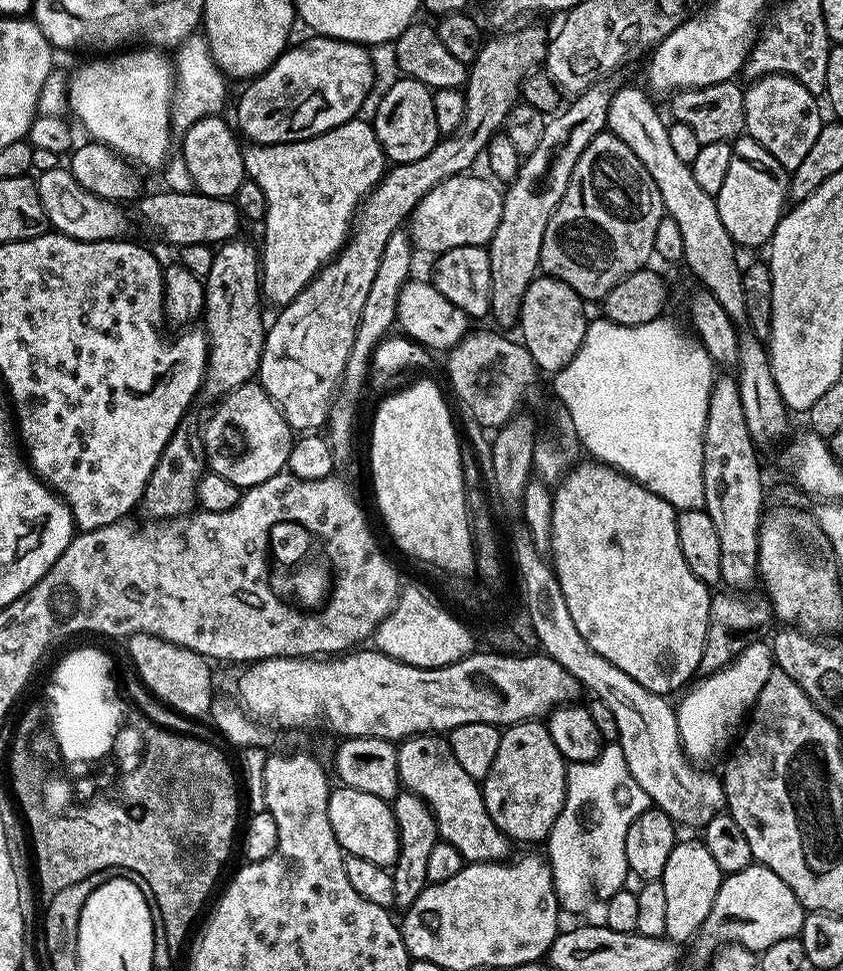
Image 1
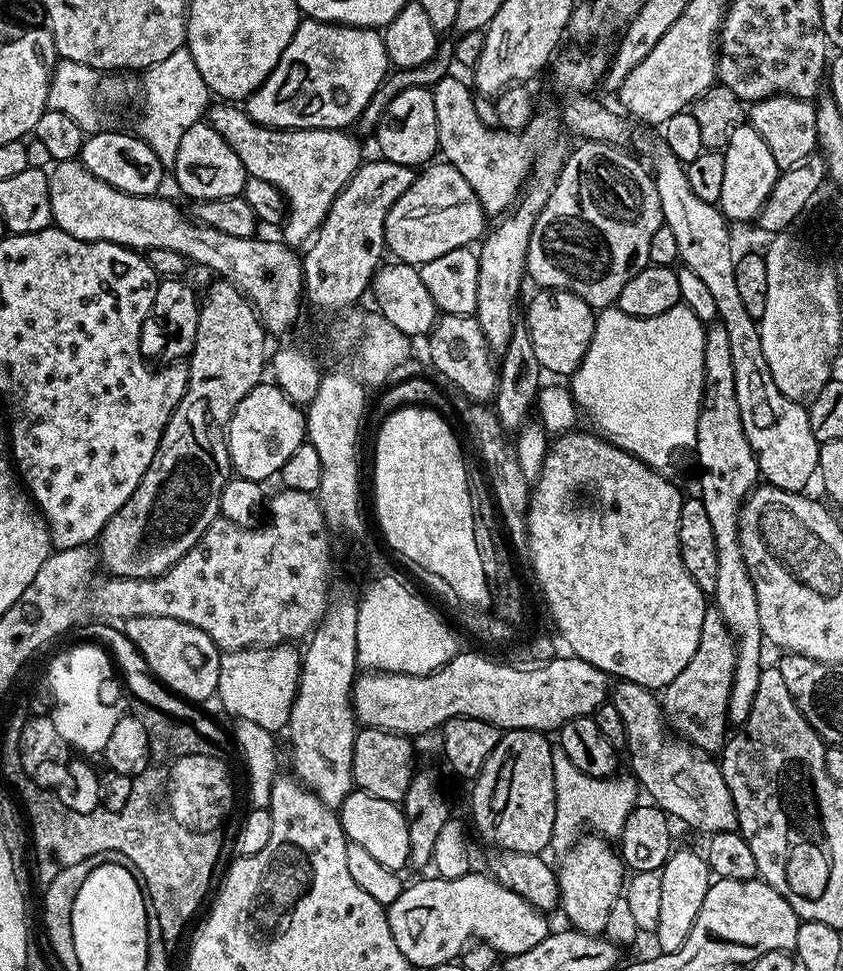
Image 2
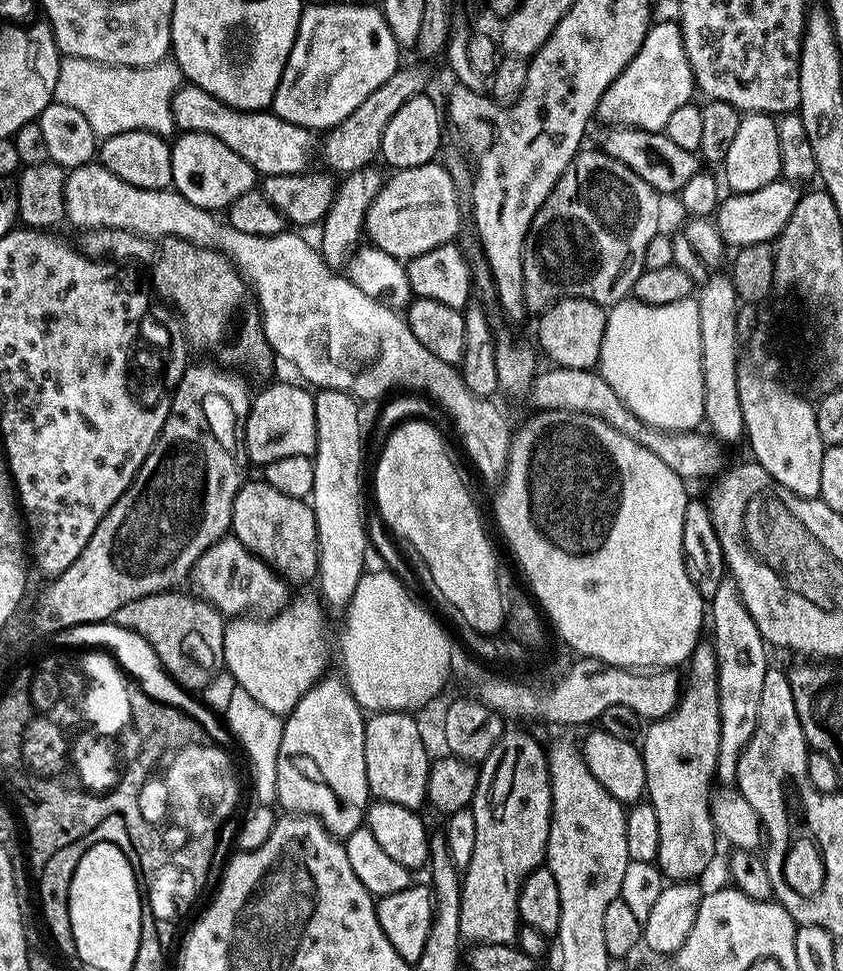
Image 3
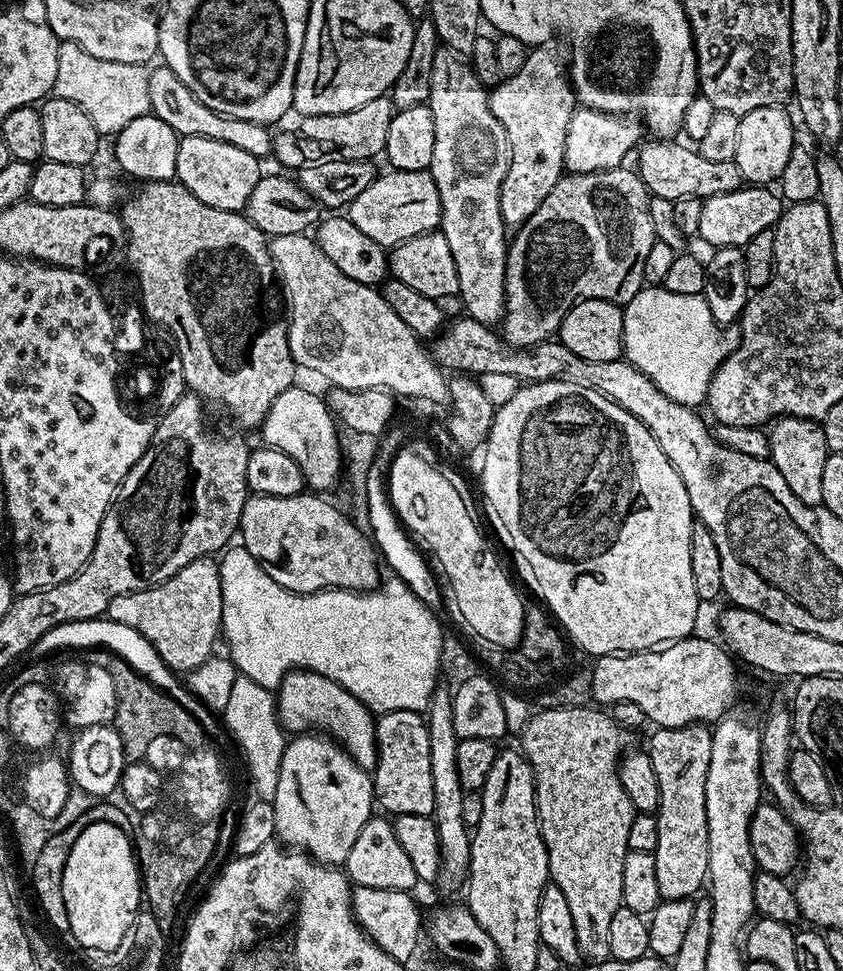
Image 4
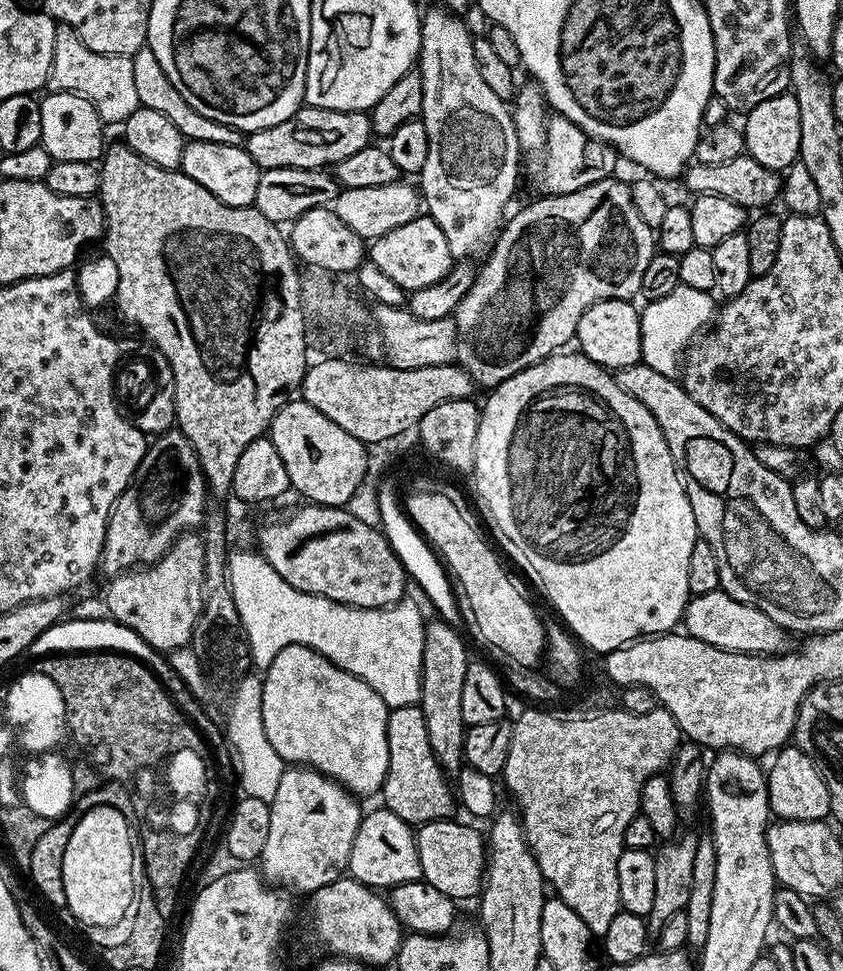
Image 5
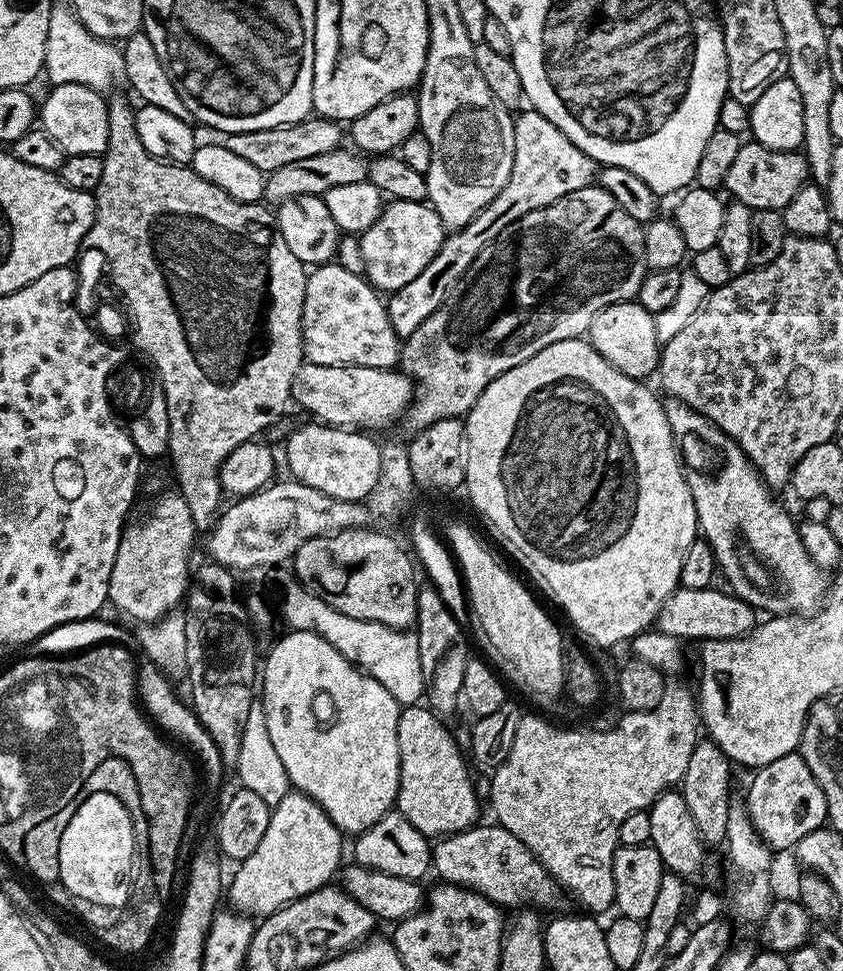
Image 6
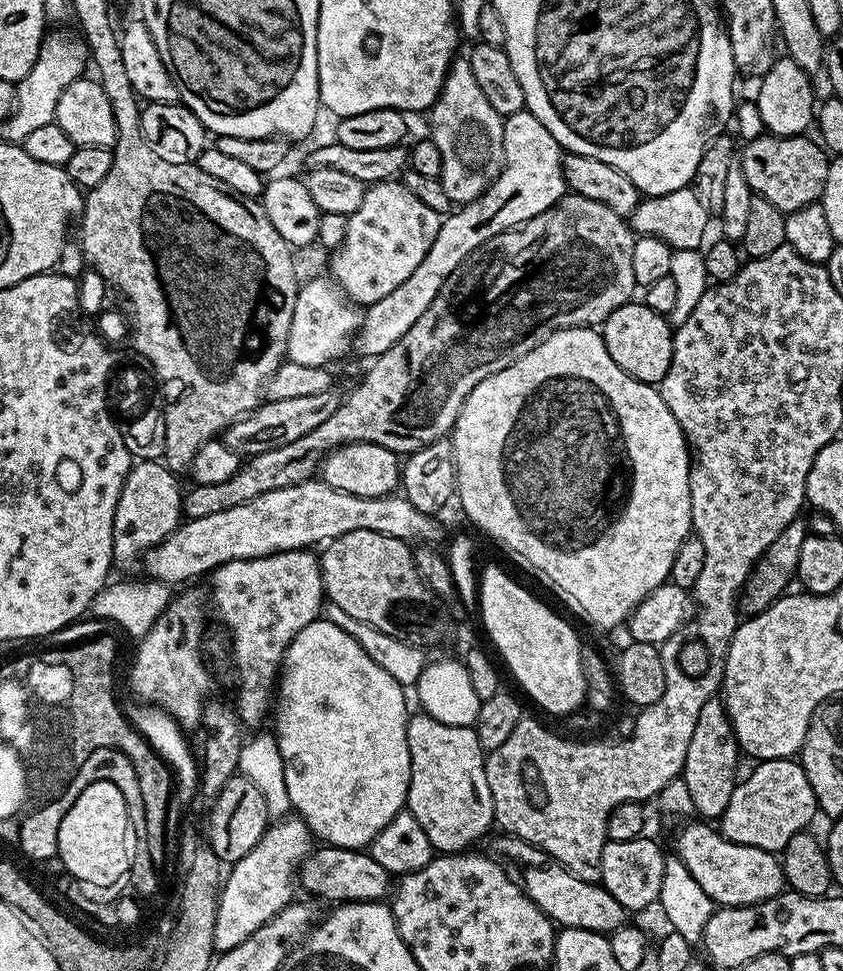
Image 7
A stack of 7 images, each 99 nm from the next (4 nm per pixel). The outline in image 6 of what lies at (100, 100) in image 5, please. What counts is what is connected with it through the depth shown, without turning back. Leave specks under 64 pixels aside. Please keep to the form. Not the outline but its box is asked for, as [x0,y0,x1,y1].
[43,3,124,94]

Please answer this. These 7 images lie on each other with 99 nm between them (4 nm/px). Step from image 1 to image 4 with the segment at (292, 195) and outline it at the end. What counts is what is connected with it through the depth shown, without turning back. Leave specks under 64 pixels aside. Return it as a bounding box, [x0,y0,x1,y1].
[148,66,273,158]

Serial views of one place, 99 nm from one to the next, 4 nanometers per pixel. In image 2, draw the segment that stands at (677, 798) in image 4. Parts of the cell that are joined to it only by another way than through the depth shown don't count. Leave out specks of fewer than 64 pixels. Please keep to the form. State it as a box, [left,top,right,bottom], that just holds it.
[658,607,737,753]

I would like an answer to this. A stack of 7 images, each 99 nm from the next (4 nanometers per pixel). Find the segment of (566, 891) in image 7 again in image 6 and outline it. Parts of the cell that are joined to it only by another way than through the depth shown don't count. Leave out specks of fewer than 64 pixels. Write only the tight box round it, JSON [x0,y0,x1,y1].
[432,822,566,910]

